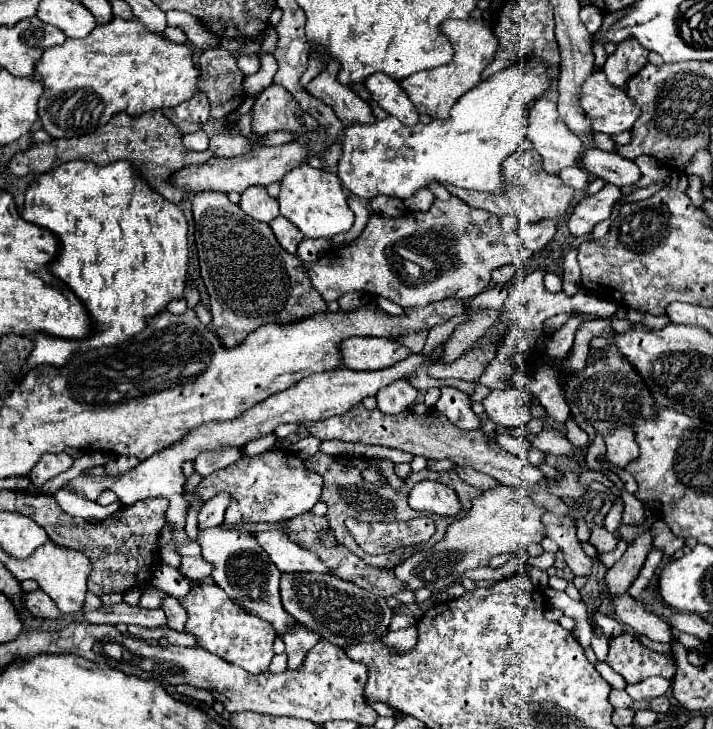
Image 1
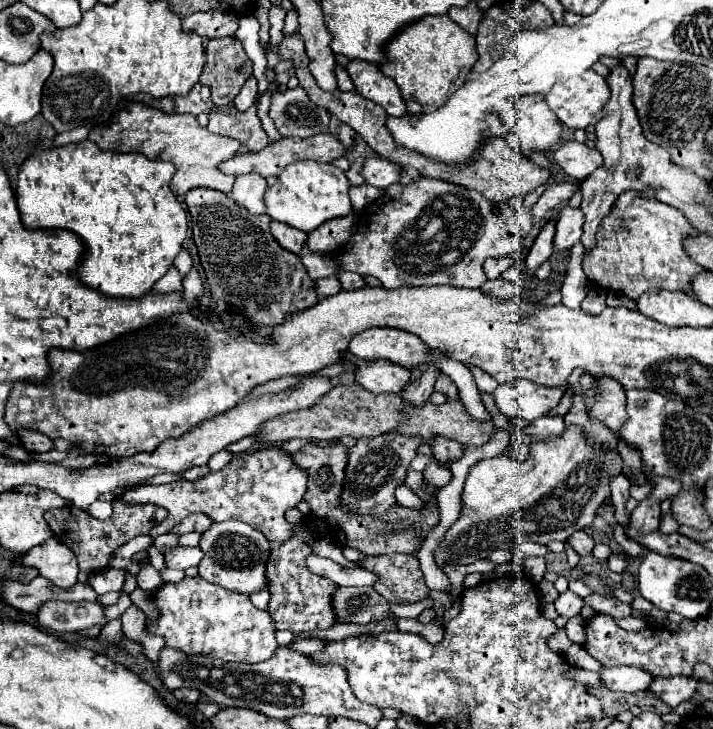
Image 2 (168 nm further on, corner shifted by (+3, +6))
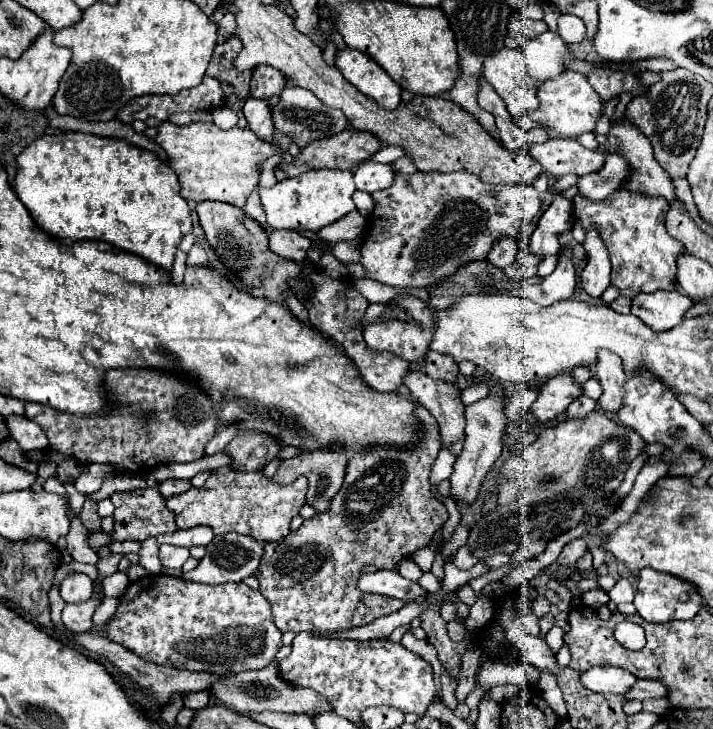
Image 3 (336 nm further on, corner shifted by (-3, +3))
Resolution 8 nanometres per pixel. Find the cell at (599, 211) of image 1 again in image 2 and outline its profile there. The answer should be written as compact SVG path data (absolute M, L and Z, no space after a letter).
M563 207L557 217L557 233L555 233L555 249L569 251L575 243L579 243L583 235L583 211L573 207Z

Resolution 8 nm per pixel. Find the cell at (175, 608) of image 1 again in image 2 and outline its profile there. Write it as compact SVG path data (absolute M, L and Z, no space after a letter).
M147 565L147 567L141 567L139 573L137 573L137 585L145 591L145 593L155 593L159 589L159 585L163 583L159 571L153 567L153 565Z

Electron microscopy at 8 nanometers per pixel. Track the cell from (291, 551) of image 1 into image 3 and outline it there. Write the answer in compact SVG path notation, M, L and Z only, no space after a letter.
M377 570L375 574L363 574L357 580L357 588L361 592L375 592L401 600L423 596L423 588L417 582L405 580L399 572L393 570Z

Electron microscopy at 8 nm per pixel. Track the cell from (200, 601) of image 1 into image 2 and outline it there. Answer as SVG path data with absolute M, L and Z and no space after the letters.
M185 577L179 583L163 583L157 589L157 595L151 597L159 617L147 627L149 633L161 635L167 647L179 649L187 655L209 655L219 657L221 661L237 661L237 663L259 663L269 659L279 647L275 641L275 623L267 611L257 609L247 593L233 593L221 585L213 585L201 577Z

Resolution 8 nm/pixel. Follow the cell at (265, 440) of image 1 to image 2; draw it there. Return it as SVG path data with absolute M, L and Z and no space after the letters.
M219 451L219 453L215 453L215 455L209 459L207 467L209 467L211 471L219 471L219 469L223 469L223 465L225 465L231 457L233 457L233 455L231 455L229 451Z

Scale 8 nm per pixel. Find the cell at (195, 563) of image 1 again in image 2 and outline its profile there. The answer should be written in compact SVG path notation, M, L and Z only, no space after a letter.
M171 547L163 551L163 557L169 569L187 569L191 565L199 565L203 551L199 547Z

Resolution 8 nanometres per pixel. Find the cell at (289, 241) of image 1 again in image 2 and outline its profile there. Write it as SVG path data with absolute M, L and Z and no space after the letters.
M271 221L271 235L283 249L295 255L299 255L299 251L305 247L307 241L307 233L301 233L299 229L293 229L289 225L281 225L279 221Z

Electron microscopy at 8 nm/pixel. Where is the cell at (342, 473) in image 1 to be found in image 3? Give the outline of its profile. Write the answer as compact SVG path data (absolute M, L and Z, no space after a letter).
M321 448L321 450L303 452L303 454L289 458L289 460L283 460L283 464L279 466L273 480L279 484L291 484L295 478L305 476L309 480L307 504L313 506L317 512L327 512L331 506L331 500L335 498L335 494L339 492L339 488L343 484L347 460L349 460L349 456L347 456L347 450L343 450L343 448Z

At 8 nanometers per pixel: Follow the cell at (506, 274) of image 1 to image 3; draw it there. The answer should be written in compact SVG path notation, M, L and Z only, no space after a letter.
M501 240L487 256L487 260L495 266L495 268L507 268L509 264L515 262L517 256L517 242L515 240Z

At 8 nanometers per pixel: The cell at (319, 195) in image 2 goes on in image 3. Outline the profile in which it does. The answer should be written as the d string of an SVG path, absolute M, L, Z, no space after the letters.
M309 170L295 178L285 178L277 182L273 188L259 190L261 204L267 214L267 224L271 228L293 228L293 230L309 230L317 232L323 226L333 224L343 218L351 210L355 210L353 202L353 174L347 170Z

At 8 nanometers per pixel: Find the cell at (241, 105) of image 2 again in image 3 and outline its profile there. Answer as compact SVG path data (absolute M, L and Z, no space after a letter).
M247 98L243 104L243 116L249 122L249 128L257 134L259 140L273 142L273 120L271 112L267 108L267 100L257 100L257 98Z

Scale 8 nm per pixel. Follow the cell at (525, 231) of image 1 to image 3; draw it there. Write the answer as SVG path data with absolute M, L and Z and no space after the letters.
M607 154L605 166L599 172L579 176L577 180L577 194L585 196L587 200L605 200L611 192L619 190L623 182L629 178L629 170L619 154Z

